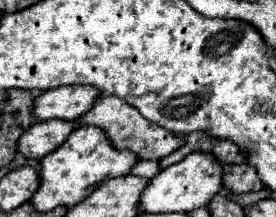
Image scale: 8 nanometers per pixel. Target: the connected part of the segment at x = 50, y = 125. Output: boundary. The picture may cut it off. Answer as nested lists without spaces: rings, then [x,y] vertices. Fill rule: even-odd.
[[[67,120],[35,122],[19,138],[17,152],[21,152],[25,158],[41,160],[43,156],[47,156],[49,152],[53,152],[55,148],[59,148],[59,144],[63,144],[63,140],[71,134],[73,128],[75,126],[71,122],[67,122]]]

